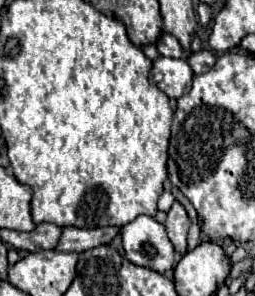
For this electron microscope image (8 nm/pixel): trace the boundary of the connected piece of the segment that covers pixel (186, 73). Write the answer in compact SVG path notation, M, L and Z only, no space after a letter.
M159 58L153 62L151 74L161 74L161 80L157 82L157 88L165 92L169 98L181 98L183 94L189 92L191 80L193 80L193 70L187 64L185 58L175 60L175 58Z

